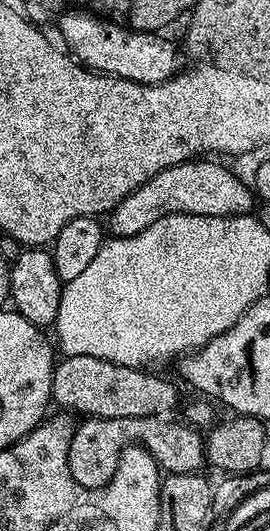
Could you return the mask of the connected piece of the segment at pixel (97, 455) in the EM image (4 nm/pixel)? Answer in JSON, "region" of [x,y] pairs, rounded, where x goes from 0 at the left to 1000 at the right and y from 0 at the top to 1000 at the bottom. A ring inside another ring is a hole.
{"region":[[[574,780],[537,787],[333,787],[278,804],[252,838],[252,879],[304,919],[374,923],[415,902],[437,866],[478,836],[537,840],[596,887],[622,893],[722,893],[763,878],[763,825],[693,793],[633,795],[622,783]]]}

